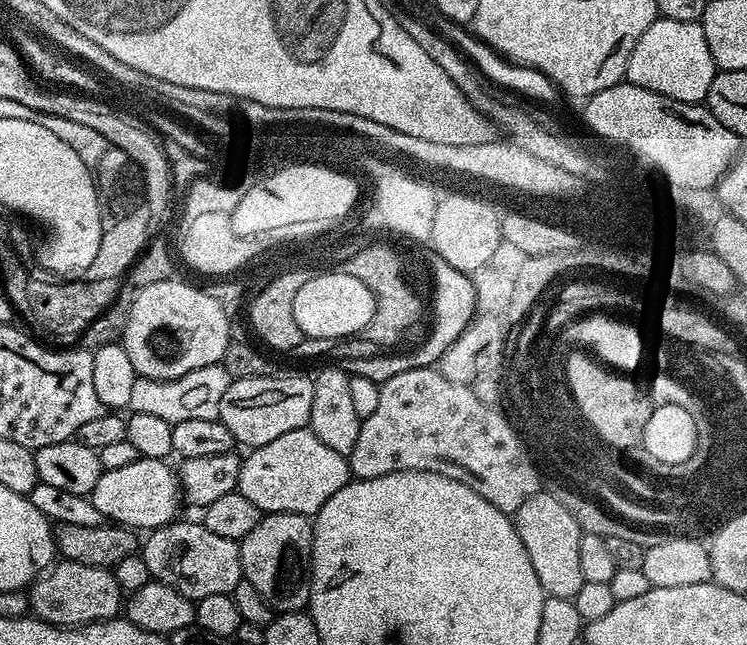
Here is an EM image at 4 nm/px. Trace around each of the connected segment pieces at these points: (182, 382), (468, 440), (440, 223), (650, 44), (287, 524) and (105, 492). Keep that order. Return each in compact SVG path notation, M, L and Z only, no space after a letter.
M223 363L202 366L202 370L190 370L190 374L182 374L182 378L173 380L151 380L139 377L130 390L128 408L138 414L155 414L158 418L166 418L166 422L190 422L190 418L206 418L219 420L222 394L226 394L230 383Z
M408 366L396 370L392 376L380 384L378 406L370 418L360 421L358 442L346 457L349 473L357 480L382 478L382 474L395 472L433 472L446 478L454 478L470 490L474 490L490 506L503 512L514 514L526 498L541 491L542 476L529 459L524 458L516 444L512 432L504 425L504 419L496 414L496 406L479 400L469 385L448 381L443 374L432 366Z
M448 196L445 200L443 197L436 205L430 246L439 259L450 262L459 272L471 274L486 258L492 258L494 246L502 241L500 219L486 201L476 196Z
M657 18L646 34L638 38L630 54L626 80L634 86L654 90L654 94L662 94L678 102L699 104L707 101L710 82L714 82L717 71L710 46L706 46L703 23Z
M269 512L261 515L258 526L254 526L254 530L250 530L250 534L246 534L246 538L242 538L238 543L240 545L240 561L242 562L242 570L244 571L243 579L250 582L250 586L254 586L254 590L258 590L258 594L262 594L262 598L266 598L266 602L271 606L273 613L282 612L303 612L307 609L308 599L310 598L310 569L312 567L312 526L313 521L309 517L302 514L294 514L293 512Z
M139 460L130 462L132 468L121 466L120 472L110 470L112 476L105 472L104 480L98 478L98 486L94 486L91 494L92 505L96 508L104 508L104 517L115 525L123 525L133 530L151 530L160 528L163 524L173 523L177 519L180 504L182 505L182 493L177 473L173 471L173 465L168 463L165 468L160 468L163 461L156 464L142 464Z

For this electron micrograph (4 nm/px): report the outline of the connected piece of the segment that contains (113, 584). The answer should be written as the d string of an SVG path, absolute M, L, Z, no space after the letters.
M60 558L32 581L27 593L31 615L37 621L59 624L61 628L78 628L82 624L97 624L99 620L115 620L122 612L122 589L111 567L99 568Z

